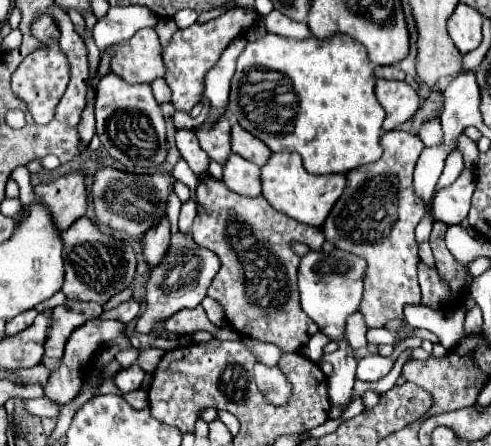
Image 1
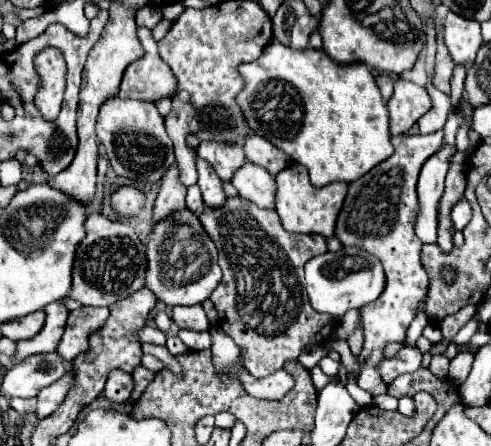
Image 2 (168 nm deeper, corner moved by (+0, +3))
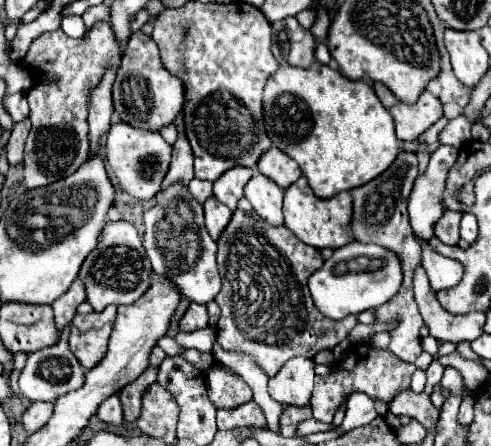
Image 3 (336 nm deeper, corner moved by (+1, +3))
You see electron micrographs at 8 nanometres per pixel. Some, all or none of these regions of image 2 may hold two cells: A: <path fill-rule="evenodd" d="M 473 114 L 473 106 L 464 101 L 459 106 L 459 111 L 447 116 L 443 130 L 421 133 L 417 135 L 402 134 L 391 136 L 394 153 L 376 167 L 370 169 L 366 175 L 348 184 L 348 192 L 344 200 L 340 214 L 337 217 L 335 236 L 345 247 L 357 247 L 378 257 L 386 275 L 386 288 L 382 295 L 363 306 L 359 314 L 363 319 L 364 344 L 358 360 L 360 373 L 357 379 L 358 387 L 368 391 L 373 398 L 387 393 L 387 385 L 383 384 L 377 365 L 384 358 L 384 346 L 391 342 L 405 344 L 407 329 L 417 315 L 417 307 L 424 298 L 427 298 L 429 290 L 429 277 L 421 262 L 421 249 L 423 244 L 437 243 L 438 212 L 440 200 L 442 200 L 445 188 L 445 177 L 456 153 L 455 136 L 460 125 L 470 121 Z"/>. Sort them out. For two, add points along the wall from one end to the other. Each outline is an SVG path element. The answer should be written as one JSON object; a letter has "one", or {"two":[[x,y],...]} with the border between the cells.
{"A":{"two":[[443,130],[441,146],[422,165],[415,186],[417,209],[413,231],[423,243]]}}

